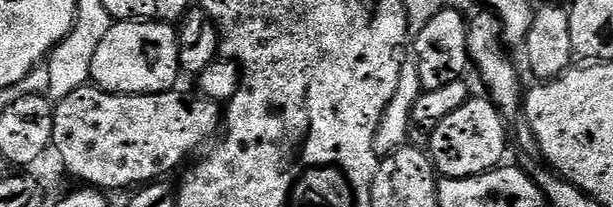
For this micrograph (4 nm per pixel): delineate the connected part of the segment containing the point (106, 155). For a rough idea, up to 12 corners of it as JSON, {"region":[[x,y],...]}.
{"region":[[85,86],[52,145],[98,190],[145,186],[224,124],[219,101]]}

